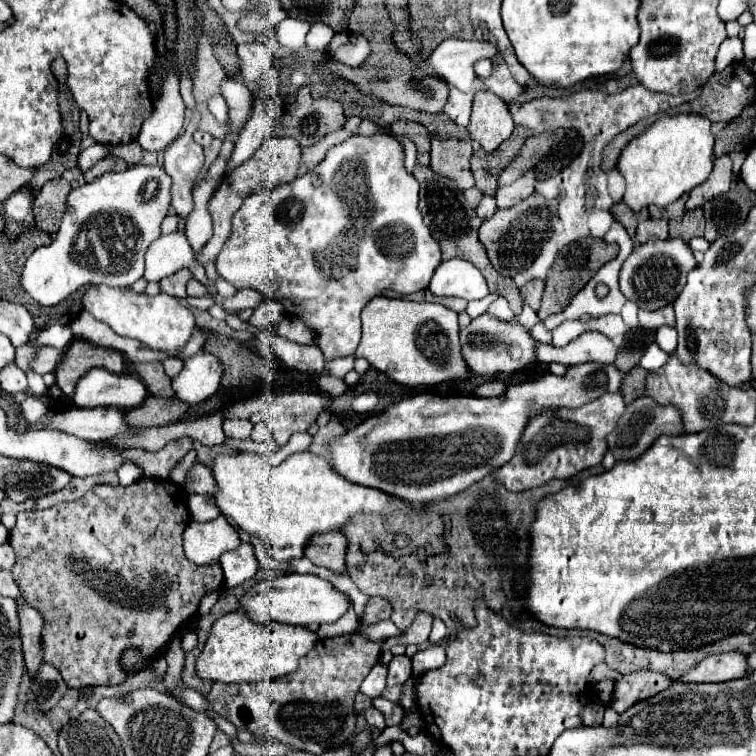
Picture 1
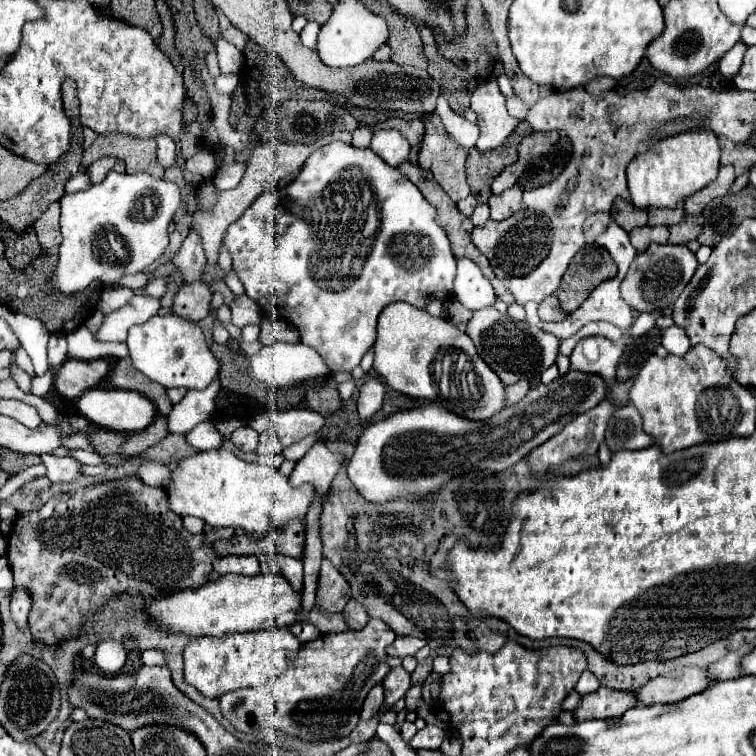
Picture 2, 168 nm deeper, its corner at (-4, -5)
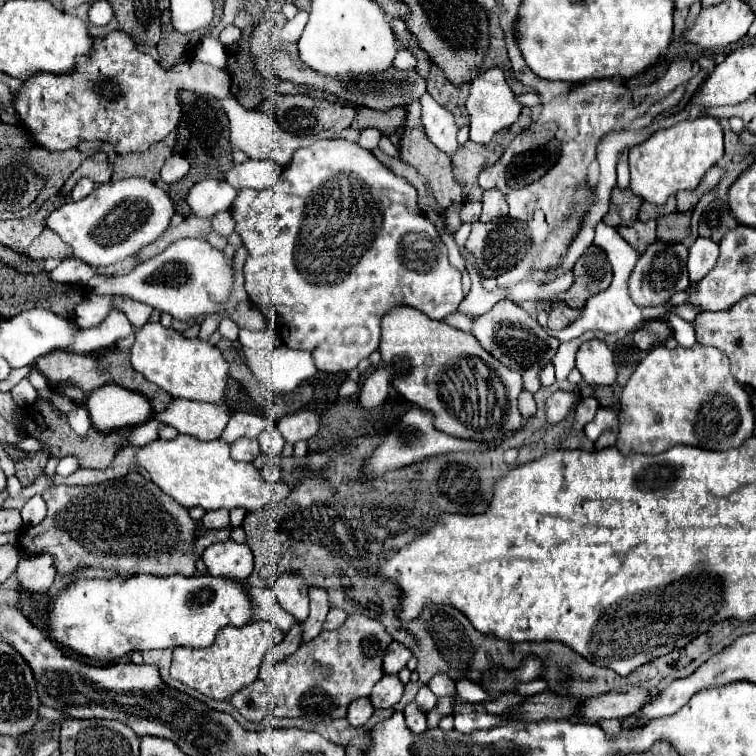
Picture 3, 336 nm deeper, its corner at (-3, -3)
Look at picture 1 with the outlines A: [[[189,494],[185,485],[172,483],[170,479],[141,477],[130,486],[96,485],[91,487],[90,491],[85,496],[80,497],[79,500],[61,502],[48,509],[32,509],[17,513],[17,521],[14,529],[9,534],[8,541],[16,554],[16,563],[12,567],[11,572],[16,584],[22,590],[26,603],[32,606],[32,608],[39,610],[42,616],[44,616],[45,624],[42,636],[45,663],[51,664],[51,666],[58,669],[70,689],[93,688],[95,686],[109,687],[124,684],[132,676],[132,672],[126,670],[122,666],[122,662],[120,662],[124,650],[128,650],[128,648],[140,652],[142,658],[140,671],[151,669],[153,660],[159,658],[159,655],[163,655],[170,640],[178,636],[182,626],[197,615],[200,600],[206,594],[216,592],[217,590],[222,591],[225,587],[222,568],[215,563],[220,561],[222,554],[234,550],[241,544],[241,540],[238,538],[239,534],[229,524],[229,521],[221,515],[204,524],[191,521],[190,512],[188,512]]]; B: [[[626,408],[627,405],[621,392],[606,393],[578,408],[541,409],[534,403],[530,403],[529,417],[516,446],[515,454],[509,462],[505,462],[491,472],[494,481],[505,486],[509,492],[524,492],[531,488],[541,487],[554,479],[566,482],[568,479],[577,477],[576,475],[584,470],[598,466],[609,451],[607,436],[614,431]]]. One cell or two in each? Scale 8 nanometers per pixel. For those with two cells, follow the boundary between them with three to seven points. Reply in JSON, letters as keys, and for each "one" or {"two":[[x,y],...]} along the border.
{"A":{"two":[[191,521],[187,524],[182,534],[184,554],[197,564],[214,563]]},"B":"one"}

